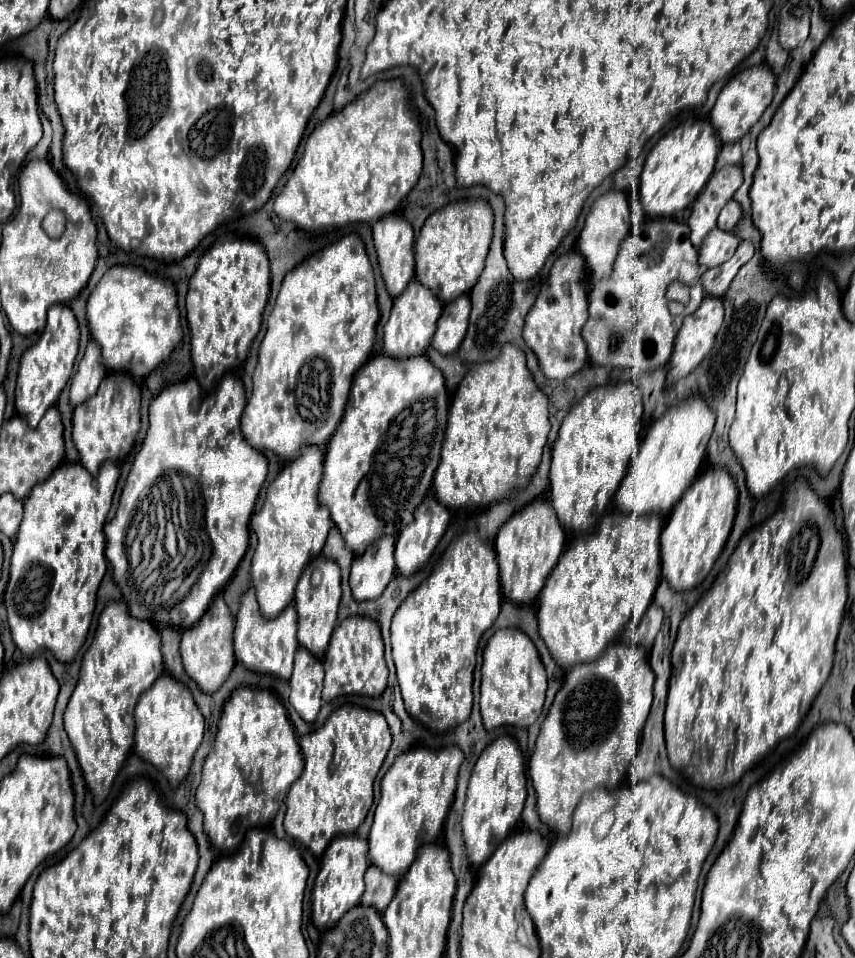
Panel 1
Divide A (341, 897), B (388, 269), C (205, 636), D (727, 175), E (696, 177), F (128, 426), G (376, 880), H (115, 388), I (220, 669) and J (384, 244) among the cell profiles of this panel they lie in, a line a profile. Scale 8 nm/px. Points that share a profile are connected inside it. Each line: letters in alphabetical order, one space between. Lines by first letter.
A
B J
C I
D
E
F H
G

